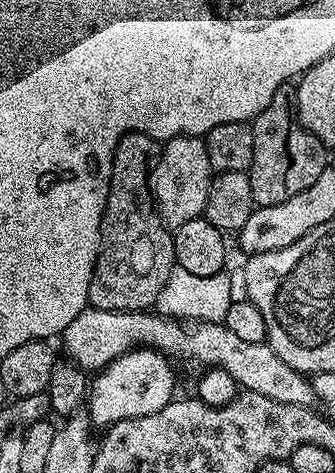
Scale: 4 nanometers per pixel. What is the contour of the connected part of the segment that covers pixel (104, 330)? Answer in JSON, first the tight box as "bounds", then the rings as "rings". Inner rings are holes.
{"bounds":[60,306,315,407],"rings":[[[87,306],[85,311],[78,314],[76,321],[72,321],[72,325],[68,325],[65,331],[62,332],[60,342],[62,342],[63,349],[66,350],[67,357],[82,371],[95,371],[95,373],[98,373],[109,367],[114,360],[132,350],[149,349],[151,351],[161,351],[167,357],[183,355],[186,359],[195,359],[198,363],[207,363],[205,365],[207,368],[221,369],[224,373],[231,375],[235,384],[241,390],[260,393],[260,397],[272,397],[272,401],[280,401],[281,403],[300,407],[310,407],[315,402],[314,388],[307,381],[303,372],[294,371],[287,363],[280,361],[280,357],[272,350],[269,343],[243,341],[240,337],[233,335],[232,329],[228,329],[225,322],[198,323],[197,325],[187,326],[190,327],[187,331],[182,327],[185,326],[179,325],[169,315],[160,315],[153,310],[101,311],[95,307]]]}

